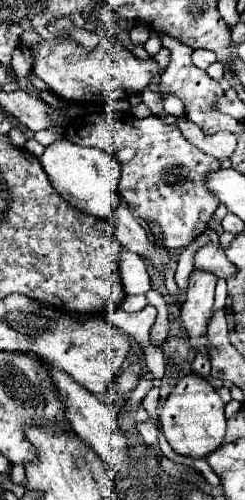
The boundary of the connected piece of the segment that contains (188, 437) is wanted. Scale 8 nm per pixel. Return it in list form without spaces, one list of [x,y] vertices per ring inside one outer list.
[[[189,372],[185,378],[181,378],[171,394],[167,396],[163,408],[161,408],[161,430],[171,444],[171,448],[177,454],[203,458],[209,452],[213,452],[225,436],[225,424],[227,418],[223,414],[223,402],[217,394],[217,390],[209,384],[207,378]]]

